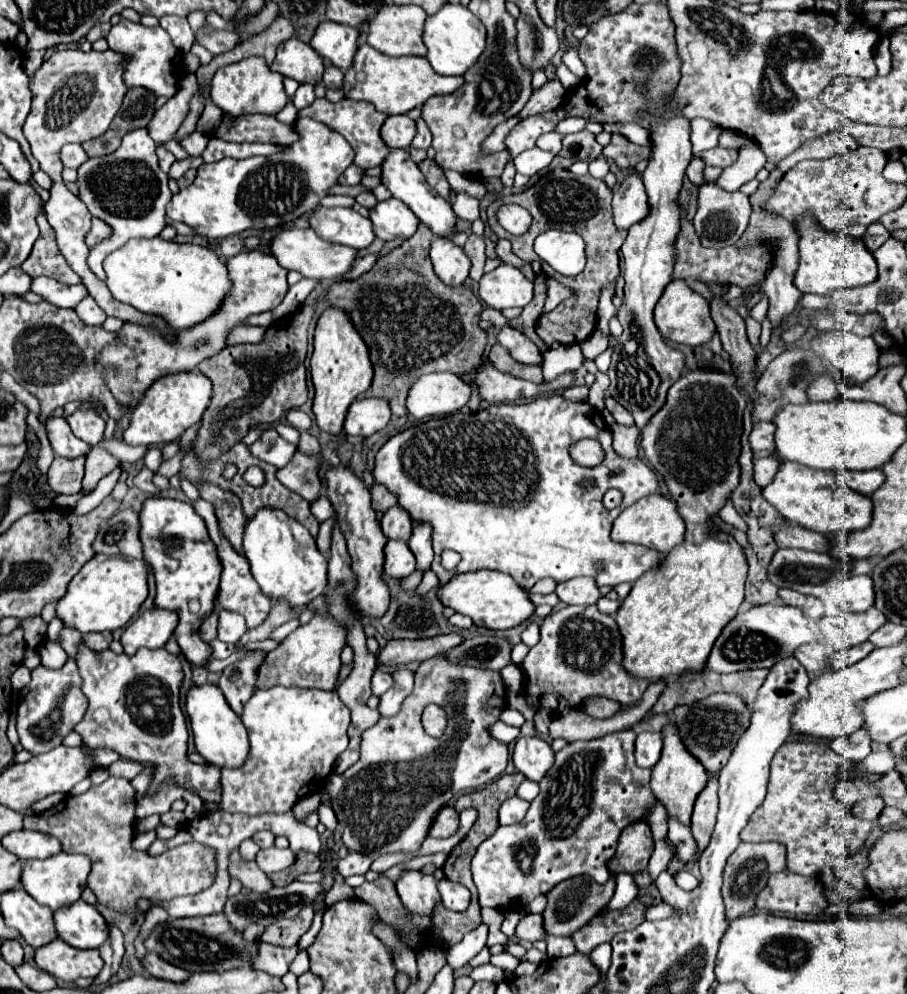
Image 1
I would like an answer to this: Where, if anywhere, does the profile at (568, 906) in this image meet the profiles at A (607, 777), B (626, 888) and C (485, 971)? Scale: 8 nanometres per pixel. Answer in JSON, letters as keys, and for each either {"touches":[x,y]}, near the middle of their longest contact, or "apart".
{"A":{"touches":[580,875]},"B":{"touches":[613,891]},"C":"apart"}

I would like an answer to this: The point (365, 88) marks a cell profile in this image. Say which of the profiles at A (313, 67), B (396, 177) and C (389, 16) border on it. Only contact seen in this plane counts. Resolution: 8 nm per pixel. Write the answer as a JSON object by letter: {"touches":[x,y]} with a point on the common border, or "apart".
{"A":"apart","B":"apart","C":{"touches":[391,55]}}

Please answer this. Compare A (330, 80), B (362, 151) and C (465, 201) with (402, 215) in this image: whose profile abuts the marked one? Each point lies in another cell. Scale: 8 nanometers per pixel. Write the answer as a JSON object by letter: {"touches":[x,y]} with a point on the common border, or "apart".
{"A":"apart","B":"apart","C":"apart"}

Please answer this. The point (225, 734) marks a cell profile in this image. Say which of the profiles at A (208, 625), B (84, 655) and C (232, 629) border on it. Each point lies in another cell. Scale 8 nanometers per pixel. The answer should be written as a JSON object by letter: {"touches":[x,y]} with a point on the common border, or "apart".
{"A":"apart","B":{"touches":[213,765]},"C":"apart"}

